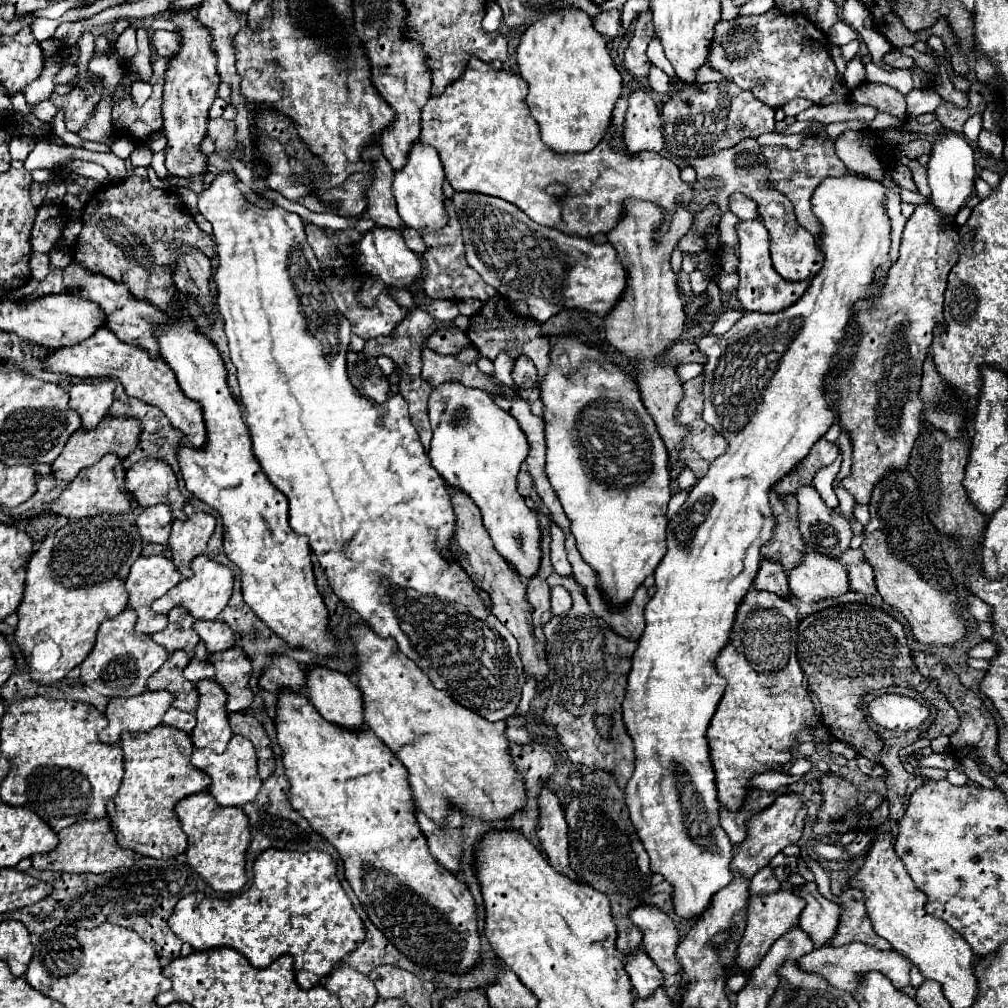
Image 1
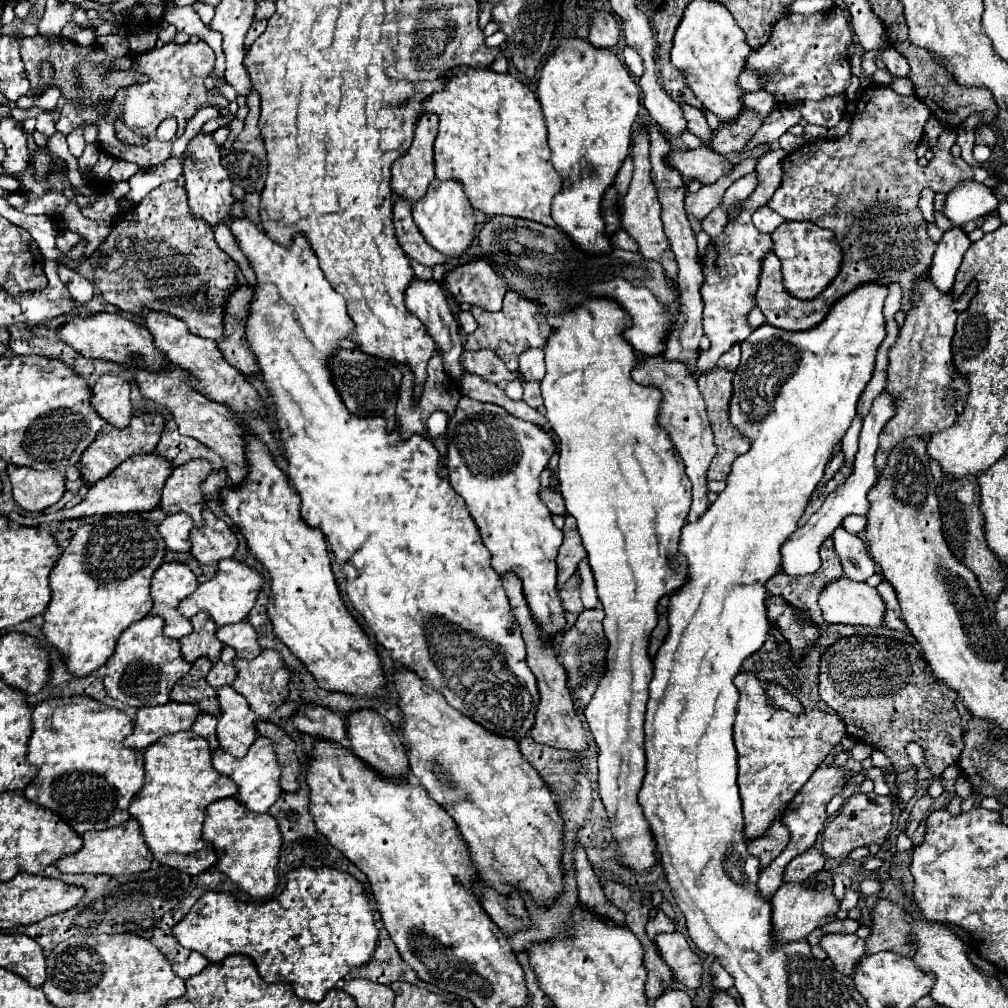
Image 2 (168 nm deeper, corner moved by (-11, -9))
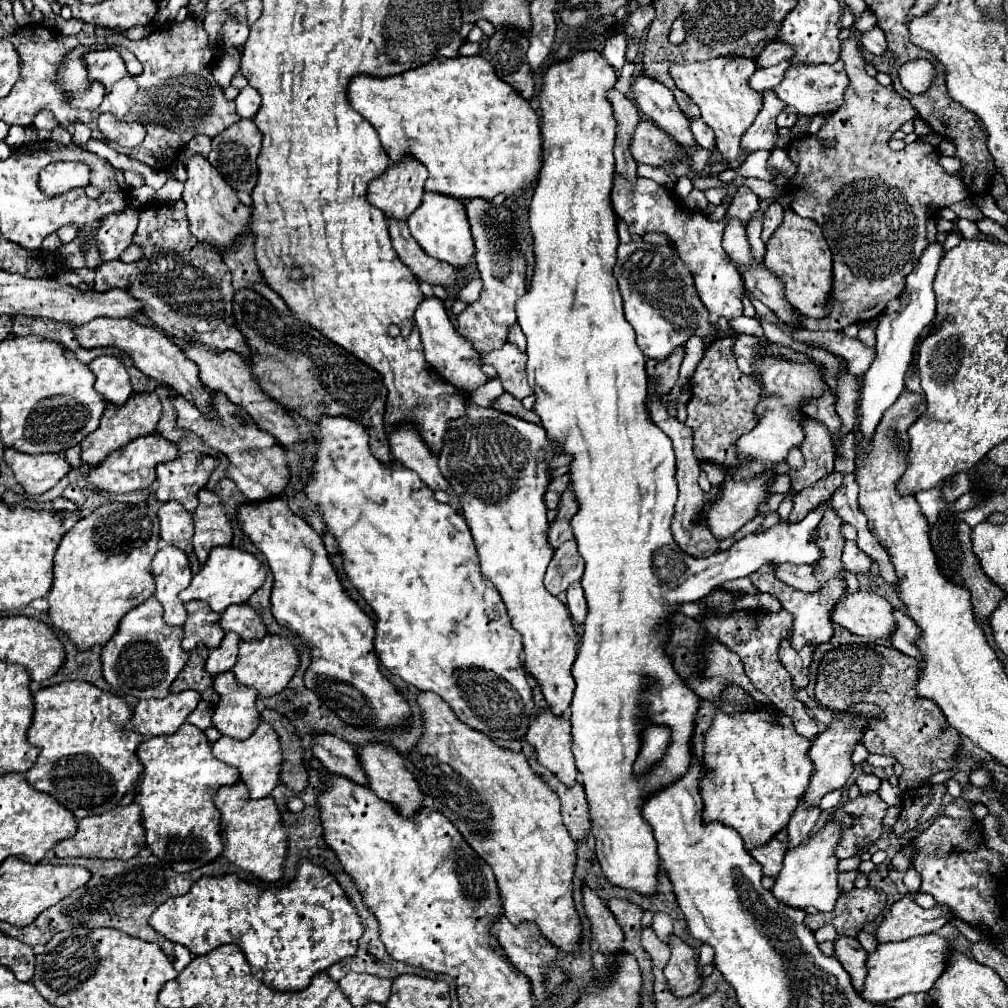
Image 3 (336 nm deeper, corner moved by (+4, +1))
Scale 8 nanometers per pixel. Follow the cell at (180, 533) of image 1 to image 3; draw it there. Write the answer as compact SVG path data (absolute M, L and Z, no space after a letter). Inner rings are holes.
M203 488L197 493L197 498L199 505L193 514L195 534L191 540L197 560L203 564L211 548L231 544L233 530L218 496Z

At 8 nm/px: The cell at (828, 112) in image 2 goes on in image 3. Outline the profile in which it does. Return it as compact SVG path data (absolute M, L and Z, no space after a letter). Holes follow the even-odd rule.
M837 60L835 64L817 64L817 66L791 66L783 80L773 90L779 100L783 100L789 108L793 108L799 116L813 118L815 114L831 114L843 104L843 92L849 80L843 68L843 62Z

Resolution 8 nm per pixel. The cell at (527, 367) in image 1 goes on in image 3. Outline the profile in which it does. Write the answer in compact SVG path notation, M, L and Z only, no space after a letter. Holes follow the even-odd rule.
M515 324L513 328L509 328L509 336L507 336L507 342L521 348L525 352L525 334L521 332L521 328Z

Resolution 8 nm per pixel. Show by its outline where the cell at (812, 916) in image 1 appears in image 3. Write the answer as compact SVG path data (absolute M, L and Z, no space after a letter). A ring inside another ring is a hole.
M837 936L833 948L835 948L835 958L849 972L853 988L859 992L865 980L865 958L867 958L865 948L859 944L857 938L847 938L847 936Z

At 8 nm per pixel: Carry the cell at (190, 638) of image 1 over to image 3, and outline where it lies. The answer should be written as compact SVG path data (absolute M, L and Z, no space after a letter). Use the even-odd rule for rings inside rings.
M199 600L187 602L185 608L187 608L187 622L183 624L181 648L191 650L199 642L203 642L209 650L217 648L225 636L225 632L217 626L219 614L213 614L209 604Z

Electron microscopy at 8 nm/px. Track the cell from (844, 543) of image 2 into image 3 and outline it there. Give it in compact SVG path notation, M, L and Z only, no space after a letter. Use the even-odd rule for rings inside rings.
M845 540L841 560L843 560L843 568L845 568L845 570L857 572L857 574L867 572L869 566L871 566L871 558L869 558L863 550L859 550L853 540Z

